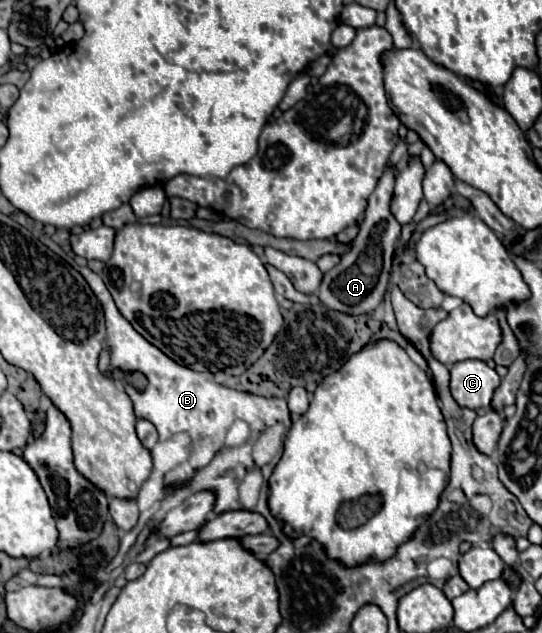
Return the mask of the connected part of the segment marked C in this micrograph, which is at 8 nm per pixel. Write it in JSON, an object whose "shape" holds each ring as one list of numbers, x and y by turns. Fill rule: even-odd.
{"shape":[[463,360,453,364,449,388,459,406,479,410,489,408,493,392,499,386,499,374,481,360]]}

